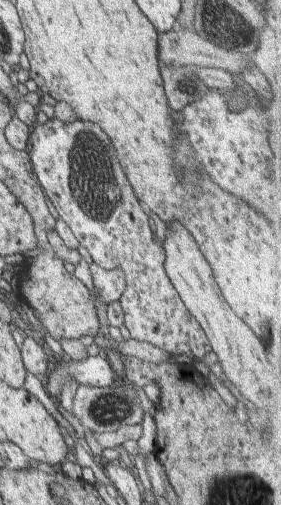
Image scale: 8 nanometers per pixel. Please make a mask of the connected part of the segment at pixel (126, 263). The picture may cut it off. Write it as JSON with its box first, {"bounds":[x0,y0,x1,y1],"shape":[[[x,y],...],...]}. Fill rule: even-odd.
{"bounds":[27,117,213,361],"shape":[[[56,117],[44,124],[37,124],[29,135],[27,153],[33,170],[45,196],[52,201],[60,219],[76,234],[80,245],[87,248],[93,261],[107,270],[122,269],[127,287],[119,299],[124,311],[124,324],[132,338],[148,341],[173,355],[188,355],[194,361],[202,360],[213,351],[202,326],[192,317],[176,288],[165,272],[165,251],[161,243],[154,241],[148,224],[148,212],[139,202],[132,184],[116,155],[112,140],[98,125],[80,119],[65,122]]]}

